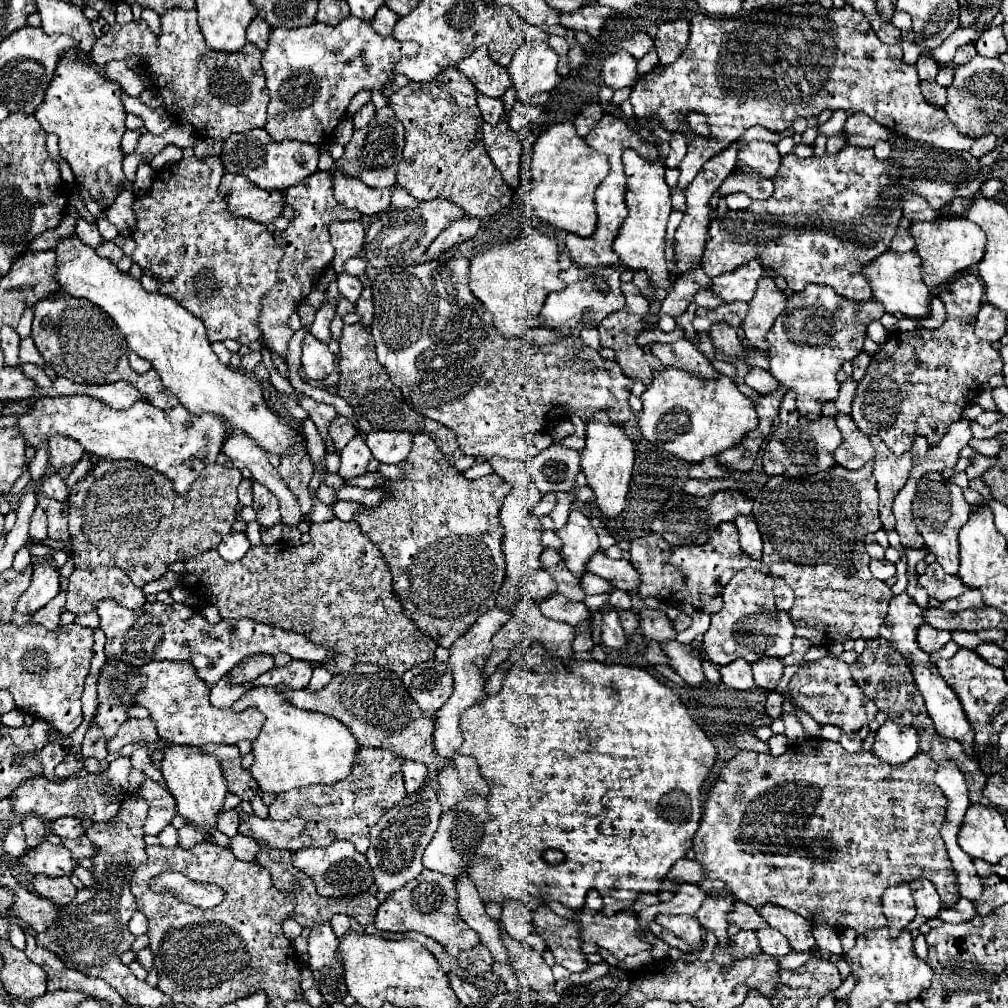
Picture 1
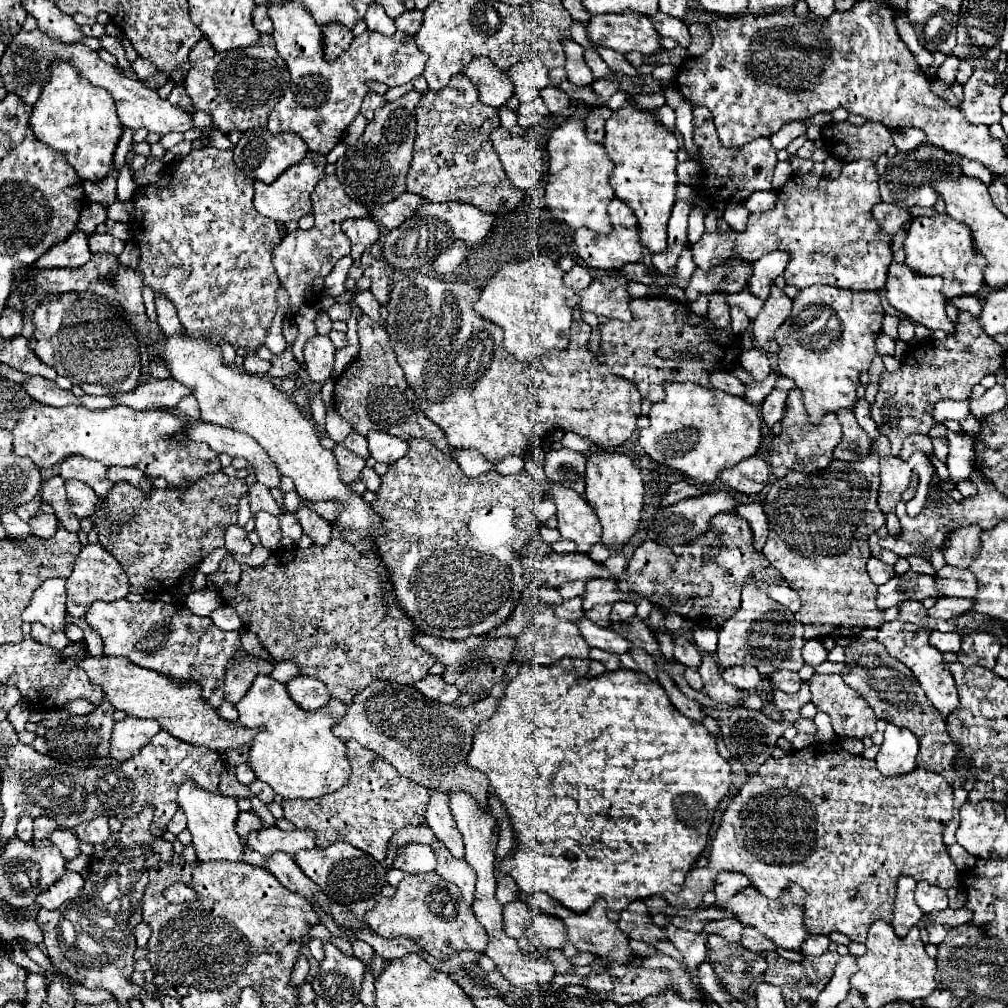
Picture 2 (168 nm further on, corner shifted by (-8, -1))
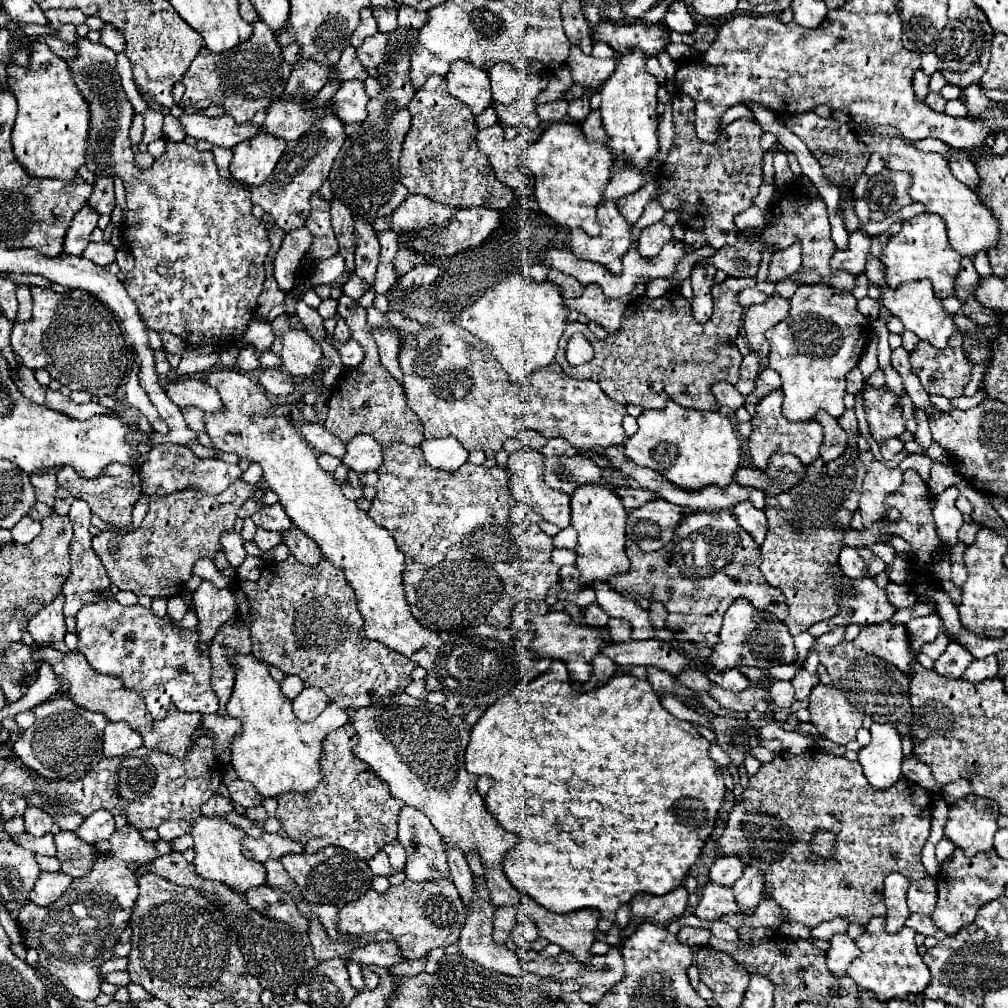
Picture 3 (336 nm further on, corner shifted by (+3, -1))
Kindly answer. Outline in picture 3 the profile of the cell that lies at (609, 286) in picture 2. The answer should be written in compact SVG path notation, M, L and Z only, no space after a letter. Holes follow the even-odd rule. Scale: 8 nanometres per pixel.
M587 285L581 297L565 299L565 305L569 309L583 313L585 317L589 317L589 321L601 325L607 333L615 333L621 327L621 317L629 307L629 303L631 297L619 297L619 299L605 297L599 285Z

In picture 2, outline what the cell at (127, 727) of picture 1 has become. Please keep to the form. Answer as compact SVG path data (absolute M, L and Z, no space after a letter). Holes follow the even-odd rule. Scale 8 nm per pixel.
M126 717L114 725L112 731L112 747L110 747L110 757L114 759L128 759L132 757L138 749L142 749L156 733L160 731L160 725L152 719L136 719L136 717Z

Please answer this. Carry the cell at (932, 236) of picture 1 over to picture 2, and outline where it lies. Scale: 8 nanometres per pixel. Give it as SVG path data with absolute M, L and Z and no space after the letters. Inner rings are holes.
M950 215L936 217L916 217L908 229L908 237L904 241L906 265L922 275L940 275L944 279L944 297L960 297L960 295L976 295L984 283L986 259L974 247L974 239L970 235L970 227L952 219Z

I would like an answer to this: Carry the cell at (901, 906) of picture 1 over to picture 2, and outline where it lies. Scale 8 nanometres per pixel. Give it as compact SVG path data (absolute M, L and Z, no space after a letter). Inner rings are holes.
M912 877L898 879L898 893L894 901L894 919L892 919L892 927L898 937L906 937L910 927L914 927L924 915L914 901L914 889L916 881Z

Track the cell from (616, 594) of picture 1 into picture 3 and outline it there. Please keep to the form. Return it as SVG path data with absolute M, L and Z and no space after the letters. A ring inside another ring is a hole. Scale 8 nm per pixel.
M597 603L585 607L583 617L585 617L585 623L591 625L591 627L605 627L607 621L609 621L609 615Z

